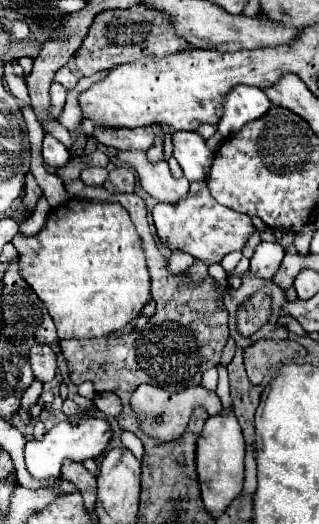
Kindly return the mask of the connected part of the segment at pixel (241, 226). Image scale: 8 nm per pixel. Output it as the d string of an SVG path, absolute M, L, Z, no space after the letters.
M199 180L191 184L191 190L185 200L179 200L177 204L157 204L153 208L153 222L157 228L157 236L163 244L169 246L169 250L181 250L191 254L195 260L201 260L203 264L219 264L225 254L241 250L249 238L251 232L255 232L251 218L245 214L239 214L231 208L221 206L209 192L207 182Z

